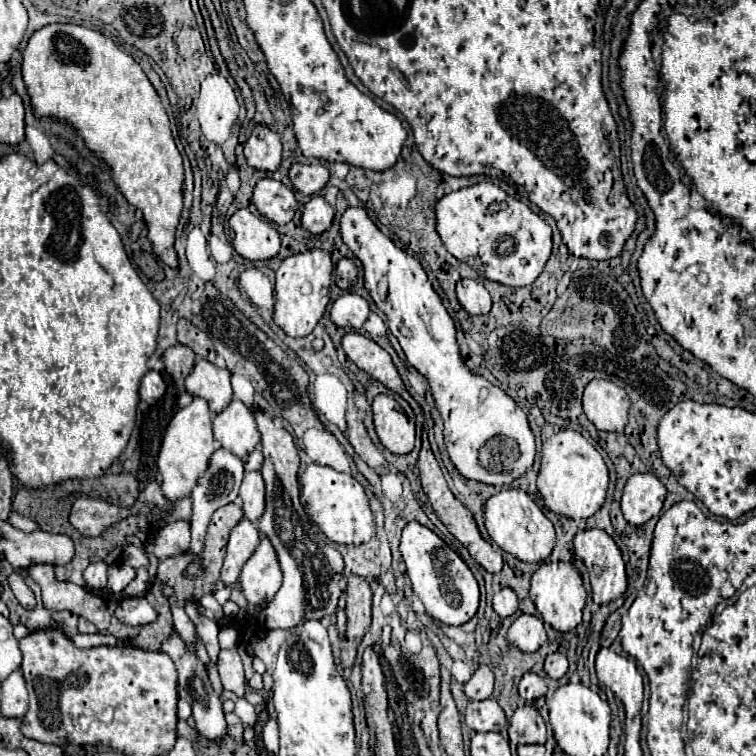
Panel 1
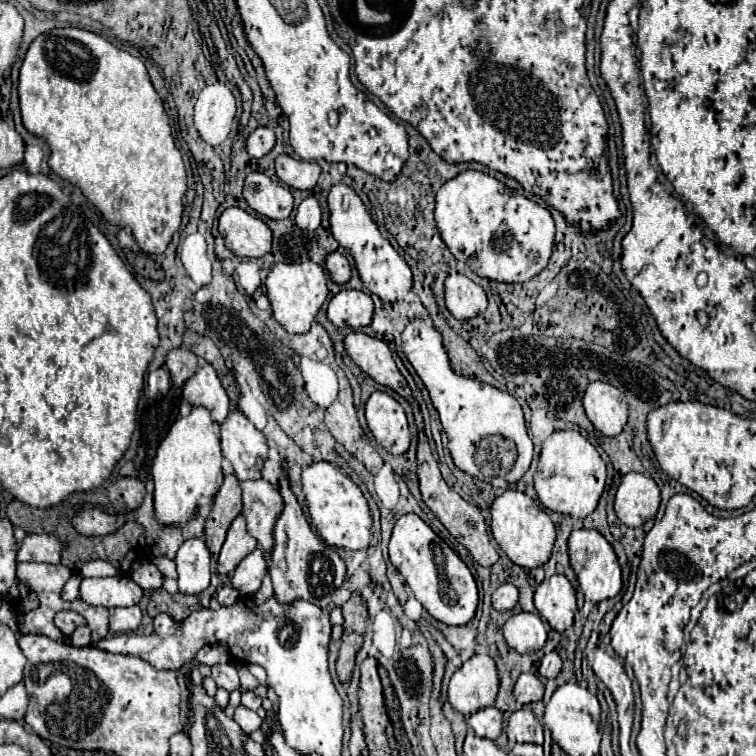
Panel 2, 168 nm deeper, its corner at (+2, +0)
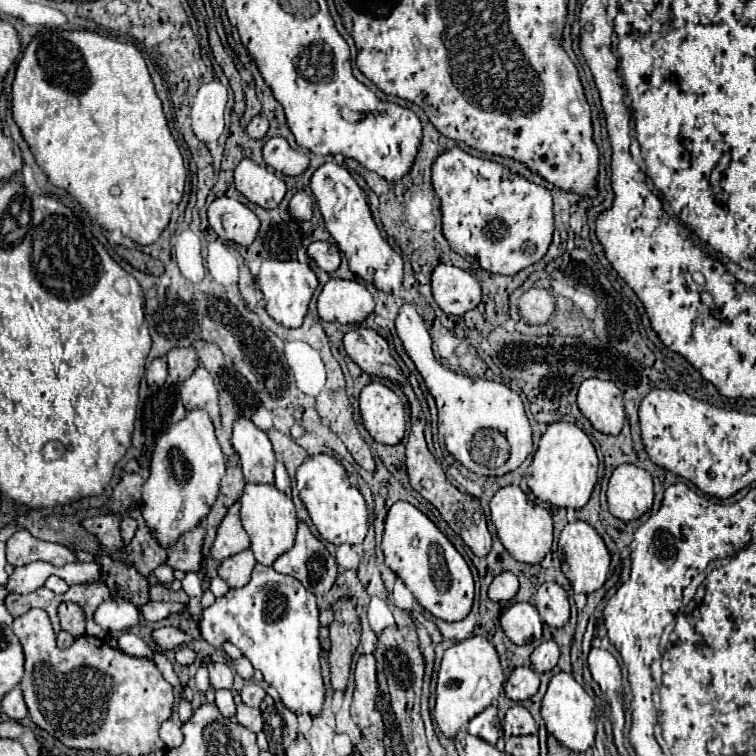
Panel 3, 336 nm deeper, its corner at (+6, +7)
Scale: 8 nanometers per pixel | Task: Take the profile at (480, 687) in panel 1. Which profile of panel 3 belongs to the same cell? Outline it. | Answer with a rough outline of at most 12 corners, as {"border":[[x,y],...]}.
{"border":[[487,637],[447,649],[433,711],[455,737],[505,677]]}

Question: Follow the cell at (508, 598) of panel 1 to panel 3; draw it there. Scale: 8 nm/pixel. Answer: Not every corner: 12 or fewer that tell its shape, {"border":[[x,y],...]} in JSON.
{"border":[[501,573],[489,585],[489,599],[505,603],[515,597],[519,581]]}

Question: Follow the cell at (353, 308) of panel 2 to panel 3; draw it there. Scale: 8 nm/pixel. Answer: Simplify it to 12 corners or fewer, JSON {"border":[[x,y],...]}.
{"border":[[331,279],[317,301],[323,321],[365,321],[373,297],[365,285]]}

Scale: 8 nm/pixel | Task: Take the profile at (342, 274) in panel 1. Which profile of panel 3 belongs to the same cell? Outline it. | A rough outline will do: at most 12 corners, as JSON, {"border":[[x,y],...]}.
{"border":[[315,241],[307,253],[319,269],[335,273],[341,253],[335,243]]}

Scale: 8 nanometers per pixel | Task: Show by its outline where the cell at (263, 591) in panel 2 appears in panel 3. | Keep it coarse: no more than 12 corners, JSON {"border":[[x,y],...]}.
{"border":[[245,485],[241,523],[261,565],[293,547],[295,505],[275,485]]}

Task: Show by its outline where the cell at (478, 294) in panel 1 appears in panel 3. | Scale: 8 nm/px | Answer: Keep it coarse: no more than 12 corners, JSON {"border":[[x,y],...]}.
{"border":[[451,263],[435,267],[431,289],[449,315],[481,303],[477,277]]}

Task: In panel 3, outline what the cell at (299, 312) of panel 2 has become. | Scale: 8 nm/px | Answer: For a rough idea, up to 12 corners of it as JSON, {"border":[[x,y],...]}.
{"border":[[267,259],[267,313],[301,327],[319,281],[307,263]]}

